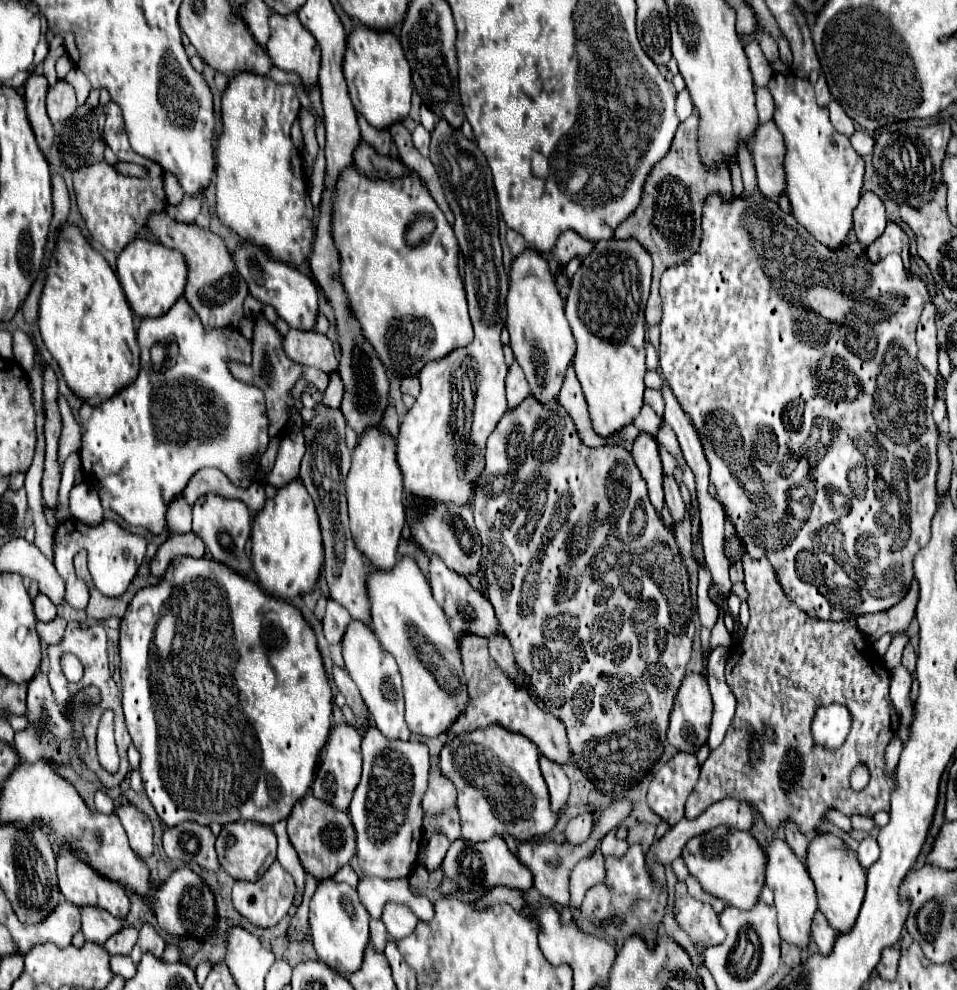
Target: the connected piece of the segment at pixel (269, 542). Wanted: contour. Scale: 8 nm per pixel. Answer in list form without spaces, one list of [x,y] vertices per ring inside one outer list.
[[[292,481],[280,487],[274,499],[266,501],[252,523],[252,565],[258,583],[268,595],[290,601],[296,595],[306,595],[316,589],[322,563],[322,537],[314,501],[300,481]]]

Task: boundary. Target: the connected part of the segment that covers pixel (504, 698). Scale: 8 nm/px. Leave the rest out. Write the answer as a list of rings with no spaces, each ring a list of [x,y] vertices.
[[[466,635],[466,639],[460,639],[460,653],[464,663],[464,675],[468,679],[470,703],[460,719],[452,725],[452,731],[466,733],[496,723],[502,725],[506,731],[528,737],[548,759],[556,763],[572,763],[572,751],[566,741],[566,729],[562,721],[558,721],[552,713],[540,709],[526,689],[518,689],[514,683],[510,683],[510,679],[506,679],[502,669],[488,653],[488,639]]]

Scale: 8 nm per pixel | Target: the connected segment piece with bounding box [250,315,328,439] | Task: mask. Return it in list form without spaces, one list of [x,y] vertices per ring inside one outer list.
[[[258,315],[258,323],[254,329],[254,339],[252,339],[252,371],[254,371],[254,385],[258,389],[264,391],[266,397],[266,411],[268,411],[268,419],[270,419],[270,439],[280,437],[286,433],[286,425],[290,419],[292,409],[300,411],[302,409],[302,401],[298,397],[294,397],[294,385],[304,379],[310,385],[314,385],[316,389],[324,391],[328,385],[328,375],[320,369],[312,369],[312,367],[302,367],[298,363],[294,363],[292,359],[288,359],[288,355],[282,349],[282,337],[276,333],[276,329],[262,317]]]

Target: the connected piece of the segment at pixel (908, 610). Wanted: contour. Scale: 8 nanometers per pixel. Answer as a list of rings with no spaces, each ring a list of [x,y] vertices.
[[[912,581],[904,599],[894,607],[882,613],[858,615],[858,629],[870,643],[874,643],[874,639],[882,637],[884,633],[894,633],[894,635],[904,633],[914,617],[916,603],[918,603],[918,583]]]

